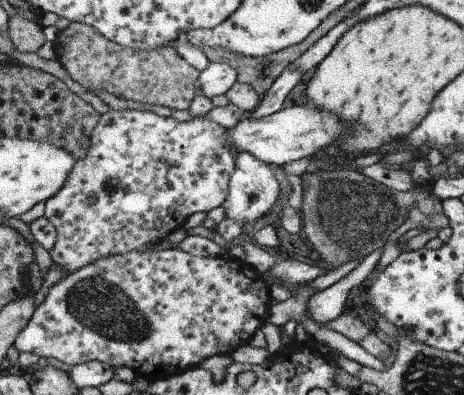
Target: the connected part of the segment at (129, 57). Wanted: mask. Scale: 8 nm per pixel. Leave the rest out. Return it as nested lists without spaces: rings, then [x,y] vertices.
[[[71,22],[66,29],[59,31],[56,39],[53,41],[53,50],[55,51],[55,59],[67,69],[70,77],[80,83],[84,89],[88,91],[108,91],[116,97],[122,99],[133,99],[140,103],[148,103],[152,105],[164,105],[170,109],[189,109],[192,99],[194,99],[196,83],[200,72],[193,66],[188,64],[184,58],[176,52],[173,47],[164,45],[164,47],[156,47],[156,49],[138,50],[128,49],[110,39],[106,39],[100,31],[88,24],[80,22]]]

